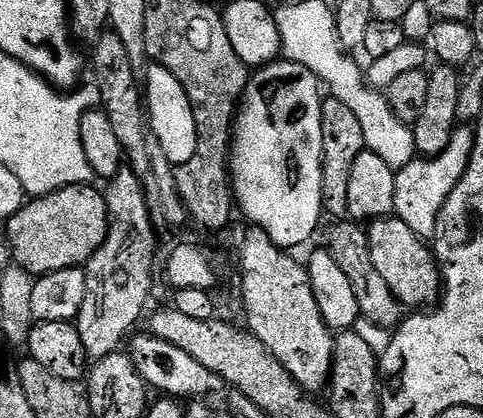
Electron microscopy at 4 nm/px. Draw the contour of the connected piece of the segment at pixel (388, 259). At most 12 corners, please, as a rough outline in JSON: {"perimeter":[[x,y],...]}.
{"perimeter":[[399,218],[374,220],[370,258],[405,309],[442,295],[436,253]]}

